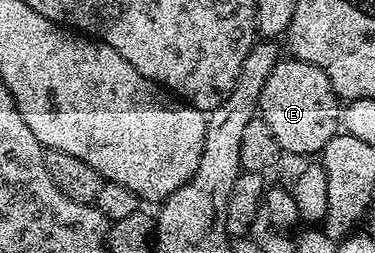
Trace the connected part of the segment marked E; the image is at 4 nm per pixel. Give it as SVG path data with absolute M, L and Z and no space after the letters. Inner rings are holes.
M294 57L280 58L269 73L265 89L259 98L258 114L269 125L273 137L277 137L280 152L291 155L315 155L334 135L341 131L341 100L336 95L329 77L317 65Z

